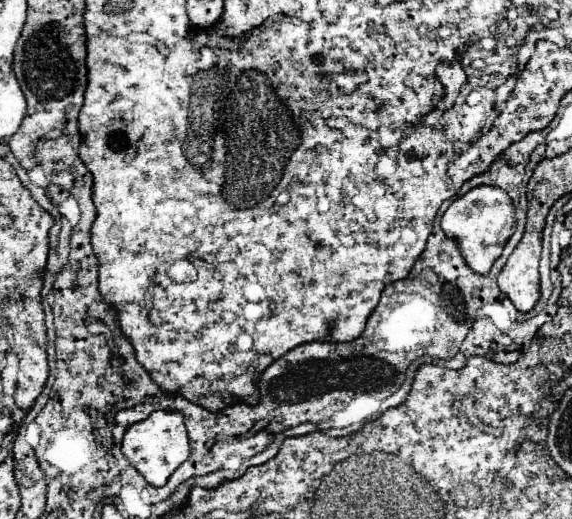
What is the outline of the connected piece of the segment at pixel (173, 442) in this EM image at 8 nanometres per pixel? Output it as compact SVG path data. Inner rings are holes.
M156 410L146 420L140 420L140 422L134 422L132 426L128 426L124 440L122 440L122 454L128 458L128 462L134 468L148 466L148 468L144 468L144 472L148 474L148 476L144 476L148 484L164 486L170 478L170 476L166 476L166 470L170 470L170 474L172 474L190 456L190 442L188 442L182 412ZM150 466L156 466L156 468L150 468Z

